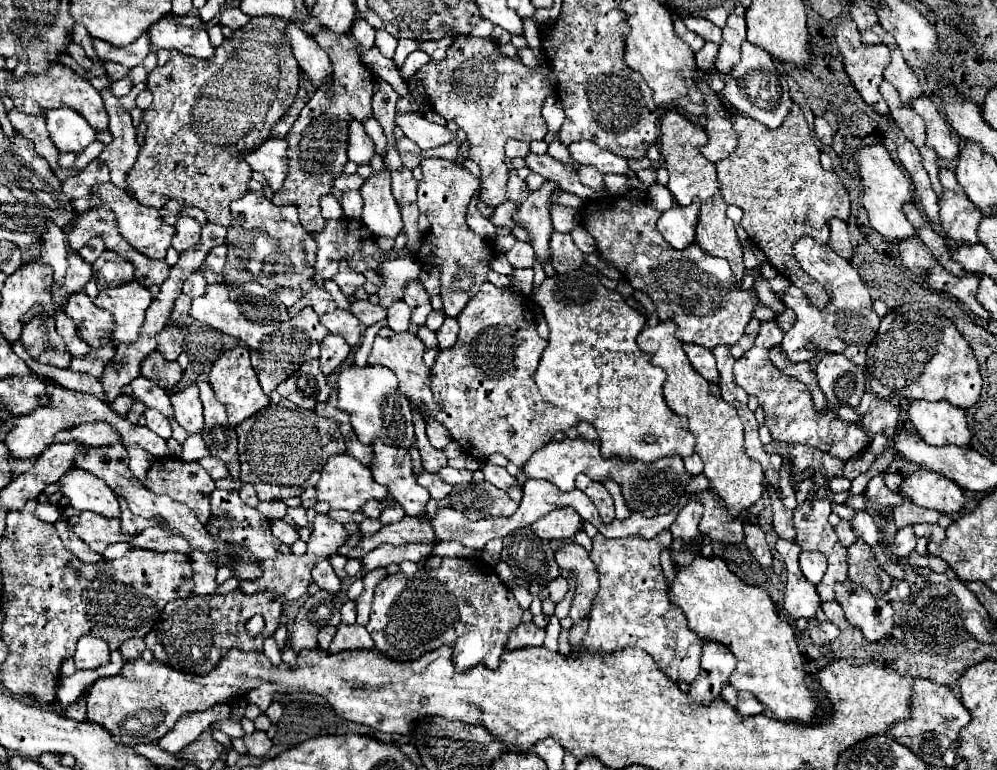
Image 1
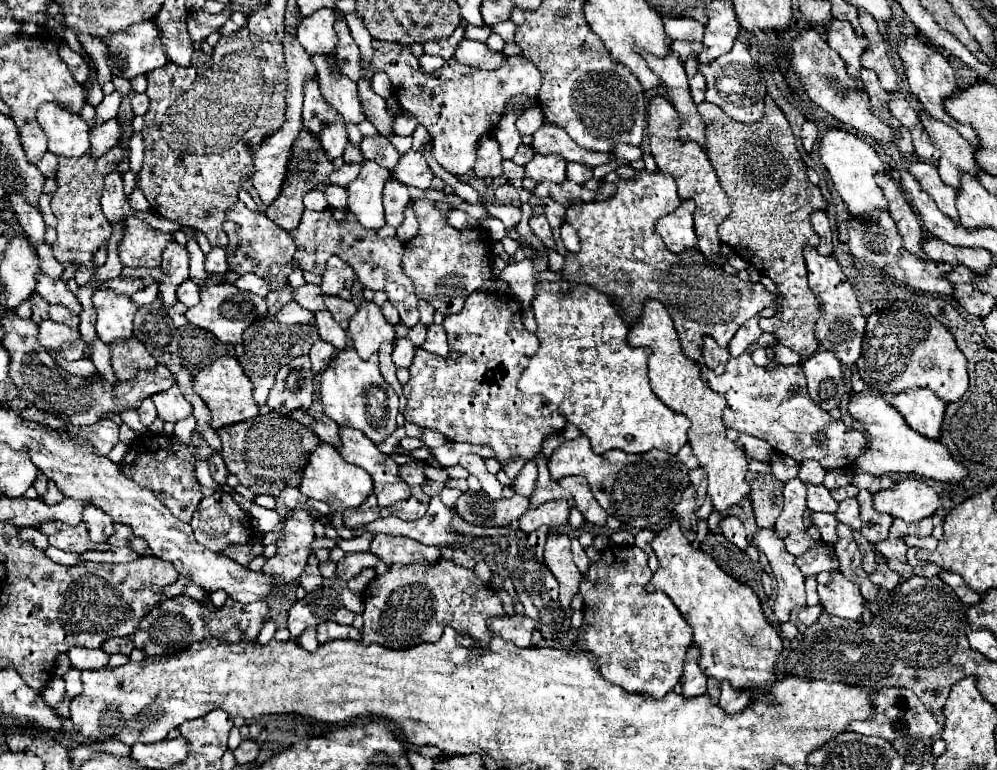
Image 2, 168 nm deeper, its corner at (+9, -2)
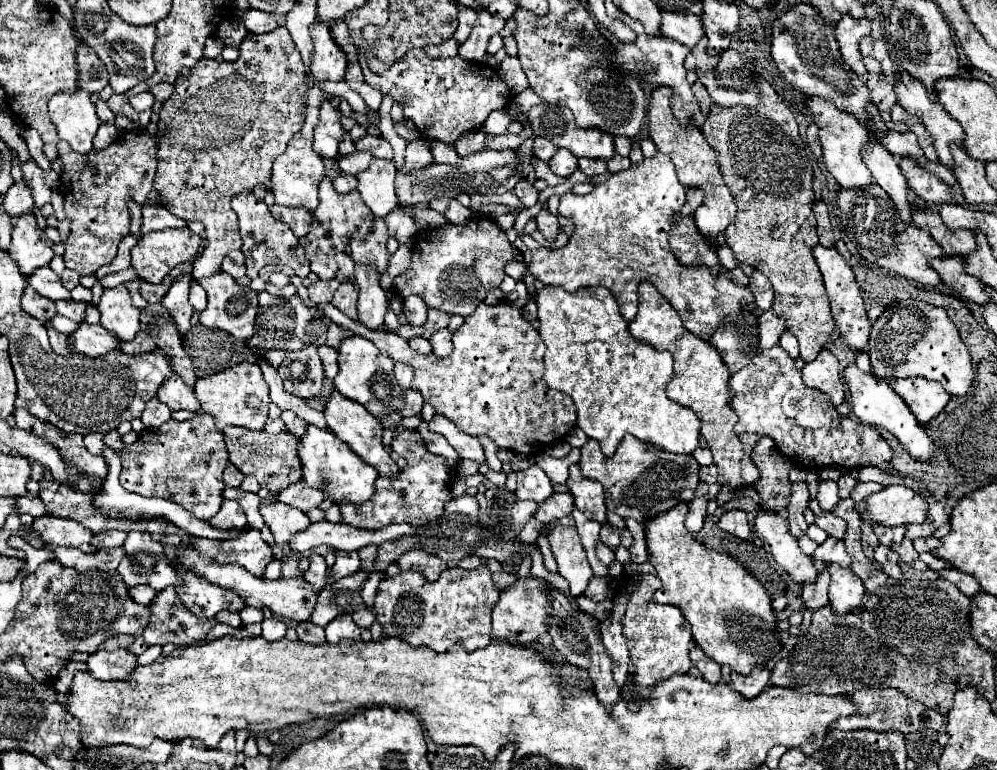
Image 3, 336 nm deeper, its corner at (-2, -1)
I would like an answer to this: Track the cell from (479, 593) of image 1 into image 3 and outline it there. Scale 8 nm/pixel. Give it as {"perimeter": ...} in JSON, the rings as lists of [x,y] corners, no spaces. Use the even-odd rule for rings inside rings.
{"perimeter":[[[479,565],[473,571],[465,571],[459,567],[445,569],[441,573],[439,581],[435,581],[435,583],[423,581],[421,573],[401,571],[397,577],[385,577],[379,583],[373,613],[377,615],[377,621],[383,625],[387,637],[403,639],[403,641],[411,643],[413,647],[427,647],[437,653],[443,653],[451,645],[461,643],[463,647],[467,647],[467,651],[475,651],[475,649],[483,649],[491,643],[491,635],[489,635],[491,633],[491,609],[497,599],[499,599],[499,589],[493,585],[491,571],[487,569],[487,565]]]}

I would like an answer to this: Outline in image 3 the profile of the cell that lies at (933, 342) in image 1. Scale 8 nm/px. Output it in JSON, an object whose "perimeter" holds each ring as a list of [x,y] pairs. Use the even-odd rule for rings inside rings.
{"perimeter":[[[905,299],[887,307],[871,329],[869,355],[873,373],[887,381],[899,377],[925,377],[939,381],[951,396],[966,395],[973,383],[975,369],[971,367],[969,351],[953,321],[943,307],[923,301]]]}

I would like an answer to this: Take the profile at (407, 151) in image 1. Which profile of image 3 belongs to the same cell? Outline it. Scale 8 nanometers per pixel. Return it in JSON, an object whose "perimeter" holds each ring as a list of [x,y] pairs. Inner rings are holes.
{"perimeter":[[[365,135],[361,139],[355,139],[355,147],[357,147],[357,151],[371,151],[371,155],[379,157],[379,159],[391,159],[393,157],[393,149],[383,137]]]}

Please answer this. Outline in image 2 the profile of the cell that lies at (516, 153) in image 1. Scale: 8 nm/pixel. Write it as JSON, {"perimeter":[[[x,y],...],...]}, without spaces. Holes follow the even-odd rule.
{"perimeter":[[[520,144],[520,146],[518,146],[518,150],[516,150],[516,154],[514,154],[514,158],[512,158],[512,162],[520,164],[520,166],[526,166],[526,164],[532,160],[532,156],[534,156],[534,150],[532,150],[532,146]]]}

